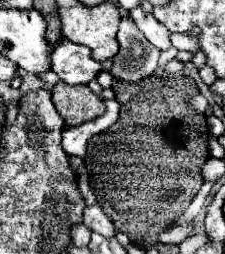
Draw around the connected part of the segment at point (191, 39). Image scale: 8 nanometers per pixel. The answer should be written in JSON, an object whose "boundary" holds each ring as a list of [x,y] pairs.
{"boundary":[[[198,31],[190,33],[190,35],[180,35],[180,33],[172,33],[170,39],[172,39],[172,45],[178,49],[178,51],[190,51],[190,53],[196,53],[200,51],[198,49]]]}

